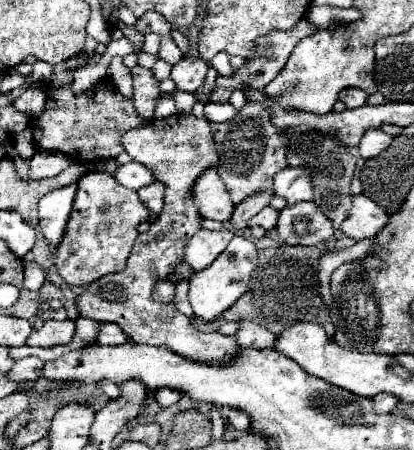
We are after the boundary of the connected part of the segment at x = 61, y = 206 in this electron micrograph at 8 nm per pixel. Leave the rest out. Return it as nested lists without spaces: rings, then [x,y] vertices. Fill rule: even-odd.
[[[70,184],[66,188],[60,188],[60,190],[46,194],[40,200],[40,204],[38,204],[38,214],[40,214],[38,230],[48,244],[56,246],[60,242],[62,232],[66,228],[66,222],[70,218],[74,194],[76,194],[76,186]]]

